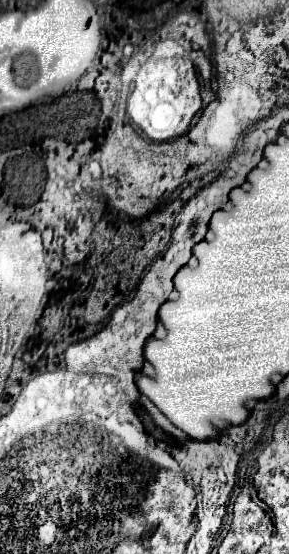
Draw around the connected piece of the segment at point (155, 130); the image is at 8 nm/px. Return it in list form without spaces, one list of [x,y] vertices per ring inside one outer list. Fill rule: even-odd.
[[[167,39],[157,43],[153,55],[141,65],[133,93],[127,99],[127,113],[141,127],[141,131],[153,141],[169,141],[187,133],[191,119],[201,109],[199,83],[195,77],[193,63],[185,49]]]

